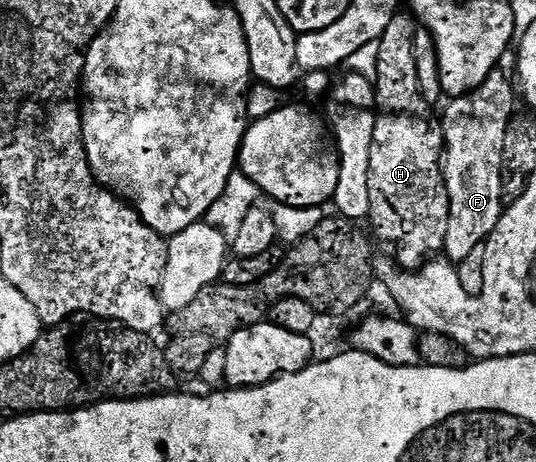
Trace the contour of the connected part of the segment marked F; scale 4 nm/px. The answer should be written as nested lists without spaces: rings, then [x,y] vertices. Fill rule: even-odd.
[[[496,70],[479,88],[466,96],[457,96],[441,112],[443,126],[443,181],[449,194],[449,222],[445,230],[443,252],[446,259],[458,262],[469,258],[478,244],[486,245],[487,237],[505,211],[501,186],[501,154],[505,150],[505,130],[516,115],[517,88]]]

